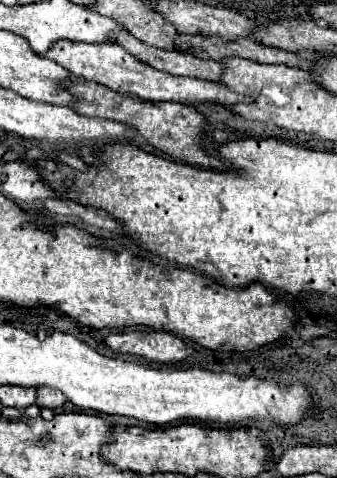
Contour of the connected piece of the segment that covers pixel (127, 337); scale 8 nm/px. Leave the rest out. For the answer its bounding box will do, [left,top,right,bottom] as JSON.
[106,330,188,364]

